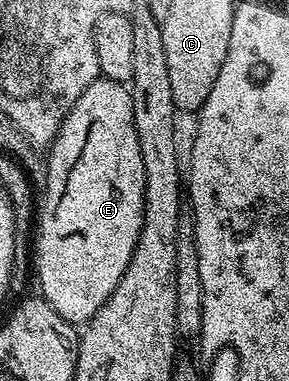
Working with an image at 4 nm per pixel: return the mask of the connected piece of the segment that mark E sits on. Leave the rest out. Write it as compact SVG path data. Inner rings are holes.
M100 77L100 78L99 78L99 79L98 79L98 80L96 80L96 81L95 81L95 83L93 83L93 84L92 84L92 85L88 85L88 89L84 89L84 93L80 93L80 97L79 97L79 98L78 98L78 100L77 100L77 101L76 101L76 105L72 105L72 109L71 109L71 110L70 110L70 112L69 112L69 113L68 113L68 117L67 117L67 118L66 118L66 119L65 119L65 120L64 120L64 122L62 122L62 124L61 124L61 125L60 125L60 129L59 129L59 130L58 130L58 135L57 135L57 136L56 136L56 138L55 138L55 139L54 139L54 141L53 141L53 143L51 143L51 144L49 144L49 147L48 147L48 152L49 152L49 151L50 151L50 160L48 160L48 161L47 161L47 163L46 163L46 200L44 200L44 201L43 201L43 203L42 203L42 200L41 200L41 203L40 203L40 210L39 210L39 211L38 211L38 212L37 212L37 215L36 215L36 238L35 238L35 239L34 239L34 240L33 240L33 243L32 243L32 267L33 267L33 270L34 270L34 271L35 271L35 272L36 272L36 279L37 279L37 275L38 275L38 283L39 283L39 285L40 285L40 286L42 286L42 291L40 291L40 295L41 295L41 298L43 298L43 299L45 299L45 300L46 300L46 302L47 302L47 303L50 303L50 304L51 304L51 305L52 305L52 309L56 309L56 313L60 313L60 317L64 317L64 318L65 318L65 319L66 319L66 320L68 320L68 321L69 321L69 323L72 323L72 324L75 324L75 325L85 325L85 324L87 324L87 323L89 323L89 322L90 322L90 319L91 319L91 318L92 318L92 317L93 317L93 315L95 315L95 313L97 313L97 311L99 311L99 309L100 309L100 308L101 308L101 307L103 307L103 306L104 306L104 305L105 305L105 304L106 304L106 302L107 302L107 301L108 301L108 297L112 297L112 293L113 293L113 292L114 292L114 290L115 290L115 289L116 289L116 285L120 285L120 277L124 277L124 269L128 269L128 265L129 265L129 264L130 264L130 262L131 262L131 261L132 261L132 253L133 253L133 252L134 252L134 250L135 250L135 249L136 249L136 241L137 241L137 240L138 240L138 238L139 238L139 237L140 237L140 229L141 229L141 228L142 228L142 218L143 218L143 217L144 217L144 157L140 157L140 141L139 141L139 140L138 140L138 138L137 138L137 137L136 137L136 125L135 125L135 124L134 124L134 118L133 118L133 117L132 117L132 101L131 101L131 100L130 100L130 93L129 93L129 90L127 90L127 88L126 88L126 87L125 87L125 86L123 86L123 84L120 84L120 83L117 83L117 82L116 82L116 81L112 81L112 80L111 80L111 79L104 79L104 78L101 78L101 77Z

